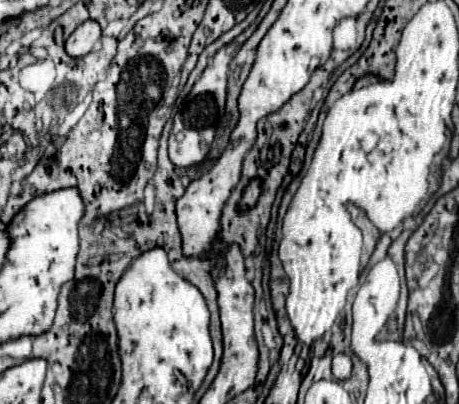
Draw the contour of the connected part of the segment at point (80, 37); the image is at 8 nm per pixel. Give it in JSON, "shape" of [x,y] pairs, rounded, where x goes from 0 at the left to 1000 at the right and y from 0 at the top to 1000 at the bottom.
{"shape":[[[187,50],[183,59],[174,59],[144,99],[144,129],[161,144],[187,139],[200,114],[209,109],[209,99],[218,94],[218,64],[205,50]]]}

